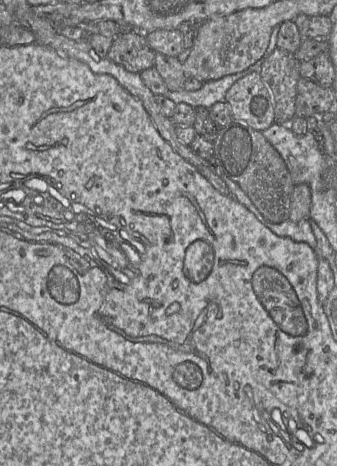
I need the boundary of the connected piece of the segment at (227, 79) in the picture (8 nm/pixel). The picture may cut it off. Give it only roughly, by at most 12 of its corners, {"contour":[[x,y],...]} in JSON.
{"contour":[[266,58],[253,68],[204,82],[196,91],[169,91],[176,104],[210,108],[225,101],[237,80],[259,72]]}

